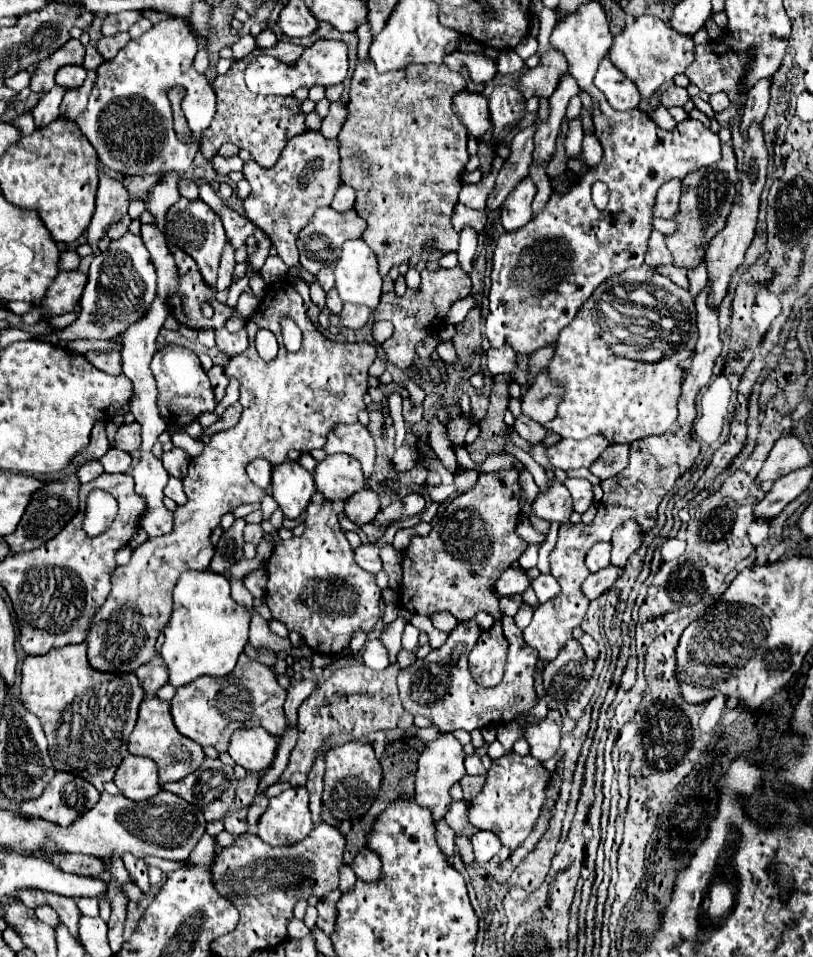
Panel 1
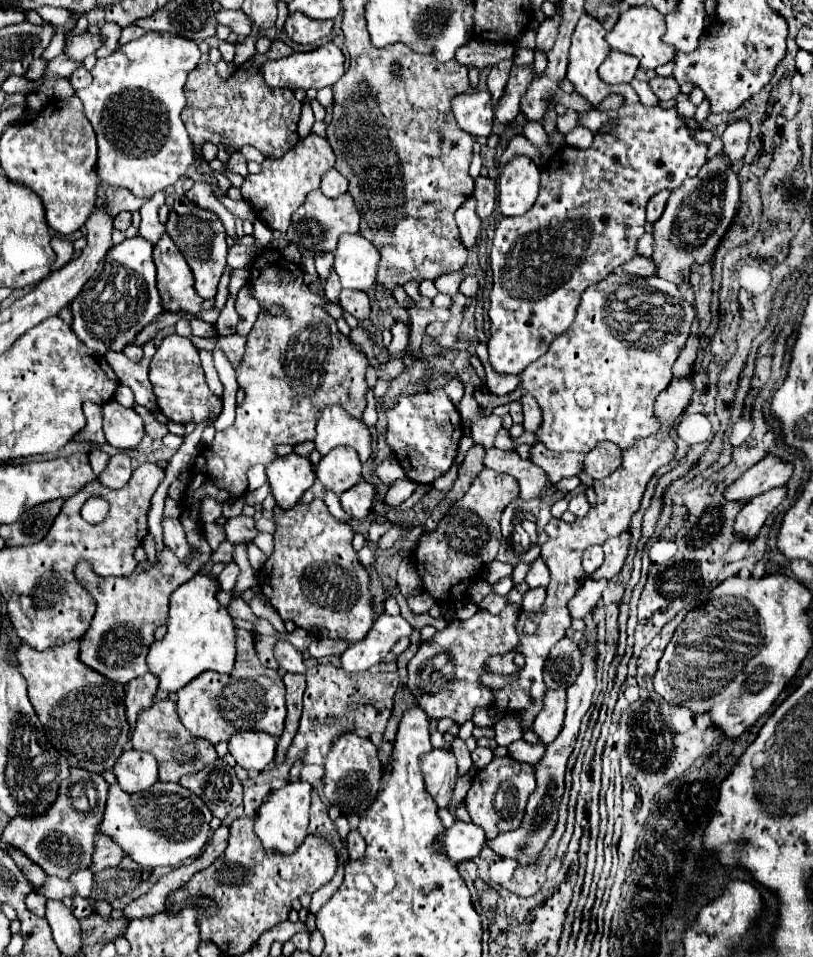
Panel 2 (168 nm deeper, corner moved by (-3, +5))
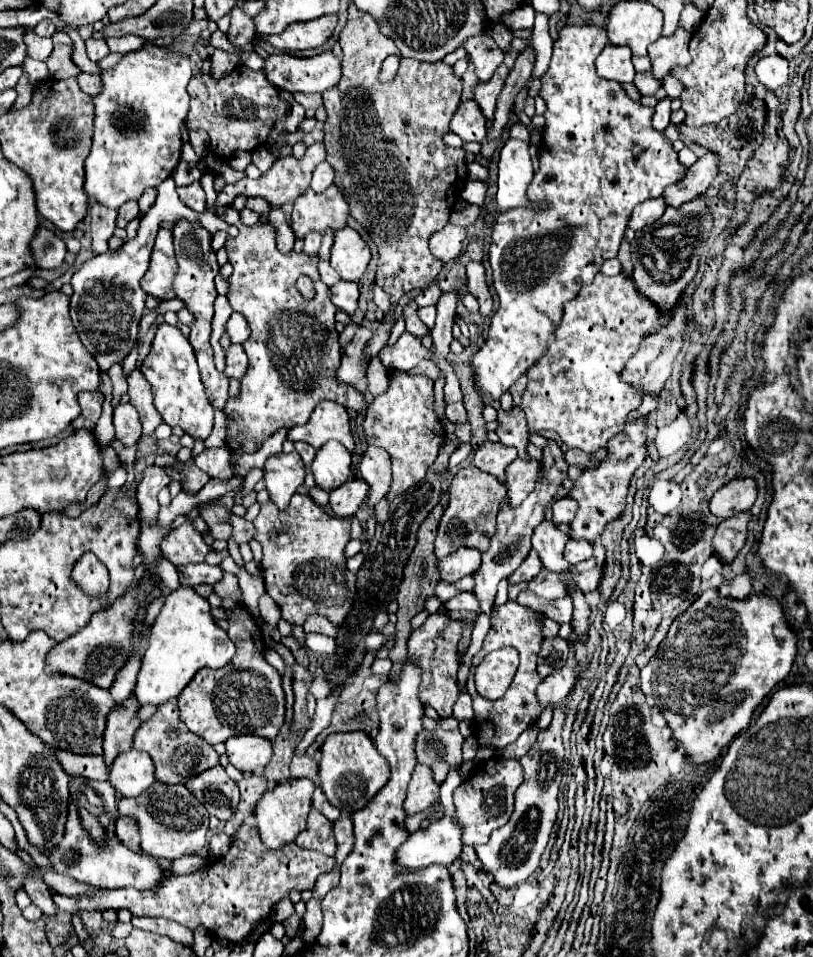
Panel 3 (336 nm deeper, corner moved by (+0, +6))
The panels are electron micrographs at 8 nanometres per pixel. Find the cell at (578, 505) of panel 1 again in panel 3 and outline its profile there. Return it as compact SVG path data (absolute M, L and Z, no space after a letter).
M563 496L553 504L553 522L569 524L575 518L575 512L577 512L577 502L573 502L573 498L569 496Z

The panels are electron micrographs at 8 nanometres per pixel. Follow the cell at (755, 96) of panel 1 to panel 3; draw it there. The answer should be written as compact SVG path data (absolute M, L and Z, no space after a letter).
M715 152L705 154L703 158L699 158L685 174L685 178L673 186L669 186L663 192L663 198L669 206L681 206L689 200L693 200L695 196L703 194L709 184L717 178L719 174L719 162L721 158Z

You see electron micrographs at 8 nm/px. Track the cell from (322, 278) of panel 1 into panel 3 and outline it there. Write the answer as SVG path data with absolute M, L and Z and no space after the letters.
M307 234L305 236L305 254L309 254L309 256L317 256L317 250L319 250L319 246L321 246L321 234Z

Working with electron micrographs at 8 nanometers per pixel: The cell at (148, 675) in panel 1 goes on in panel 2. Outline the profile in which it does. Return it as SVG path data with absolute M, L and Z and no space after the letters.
M152 673L142 675L140 679L134 679L126 685L124 705L126 705L126 717L130 723L130 729L134 729L138 715L152 707L152 697L156 693L156 679L152 679Z

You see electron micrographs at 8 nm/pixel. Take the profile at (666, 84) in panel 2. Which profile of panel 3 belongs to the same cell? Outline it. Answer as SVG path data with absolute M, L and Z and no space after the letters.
M641 72L635 76L633 84L637 86L637 90L643 94L643 96L653 96L659 88L661 88L661 82L657 82L657 78L653 78L653 72Z

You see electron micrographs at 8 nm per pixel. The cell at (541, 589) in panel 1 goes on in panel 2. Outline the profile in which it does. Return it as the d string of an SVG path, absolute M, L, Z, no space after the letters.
M538 557L536 561L530 563L530 569L528 569L528 575L524 579L530 587L548 587L550 583L550 573L548 573L548 567L546 563L542 561L542 557Z

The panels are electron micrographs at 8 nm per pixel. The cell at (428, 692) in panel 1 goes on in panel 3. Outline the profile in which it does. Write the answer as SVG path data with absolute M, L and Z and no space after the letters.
M431 614L427 622L417 628L409 638L409 660L417 662L421 668L421 690L419 698L423 706L431 706L439 712L441 718L453 716L453 704L461 696L463 688L457 682L459 668L459 642L467 622L451 620L447 614Z

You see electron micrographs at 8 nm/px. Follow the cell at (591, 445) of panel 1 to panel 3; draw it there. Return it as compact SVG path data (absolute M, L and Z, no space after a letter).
M517 458L515 462L511 462L511 466L507 468L507 496L505 496L505 500L511 506L517 506L533 490L537 482L537 470L541 470L541 458L529 460Z

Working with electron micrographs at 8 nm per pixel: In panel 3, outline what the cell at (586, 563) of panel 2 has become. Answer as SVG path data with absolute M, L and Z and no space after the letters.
M569 540L565 546L565 560L571 564L579 564L593 556L593 546L587 540Z

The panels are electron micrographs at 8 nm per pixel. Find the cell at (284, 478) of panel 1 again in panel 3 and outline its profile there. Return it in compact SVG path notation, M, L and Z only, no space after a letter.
M297 452L291 454L275 454L269 456L265 462L265 488L271 500L285 510L289 506L291 496L303 486L305 482L305 464Z

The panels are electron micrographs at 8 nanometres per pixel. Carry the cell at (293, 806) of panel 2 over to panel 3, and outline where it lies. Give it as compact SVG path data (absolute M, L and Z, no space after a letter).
M297 778L297 780L287 780L283 784L277 784L273 790L267 790L261 796L255 808L255 818L257 818L261 842L267 848L279 850L281 846L287 846L289 842L293 842L301 830L305 830L307 814L311 810L313 790L315 790L315 784L309 778Z

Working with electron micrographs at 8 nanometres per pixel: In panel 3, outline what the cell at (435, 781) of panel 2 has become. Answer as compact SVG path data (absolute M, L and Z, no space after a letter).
M417 764L413 770L413 778L409 782L405 804L403 804L405 812L413 816L417 812L431 808L433 802L439 800L439 788L441 784L433 778L433 770L429 770L429 766Z

